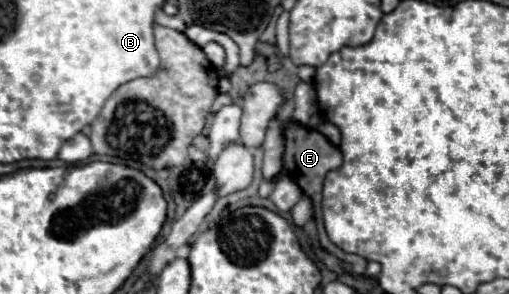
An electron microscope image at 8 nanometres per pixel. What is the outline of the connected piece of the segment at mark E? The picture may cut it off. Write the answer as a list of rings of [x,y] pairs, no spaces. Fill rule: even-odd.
[[[289,99],[283,103],[283,107],[279,109],[277,113],[277,119],[281,123],[281,131],[283,131],[283,139],[285,139],[285,151],[283,151],[283,169],[285,173],[303,189],[303,193],[311,199],[313,203],[313,211],[315,211],[315,223],[317,223],[317,235],[319,235],[319,243],[325,251],[329,251],[331,255],[335,255],[337,259],[341,261],[347,261],[355,267],[355,273],[357,275],[363,275],[365,273],[365,267],[367,267],[367,261],[359,255],[351,255],[351,253],[345,253],[341,251],[339,247],[335,247],[327,233],[325,233],[325,227],[323,227],[323,219],[321,219],[321,187],[323,187],[323,177],[327,171],[331,169],[337,169],[341,165],[341,151],[329,143],[327,137],[323,137],[319,131],[315,129],[309,129],[297,121],[293,121],[293,111],[295,111],[295,103]]]

